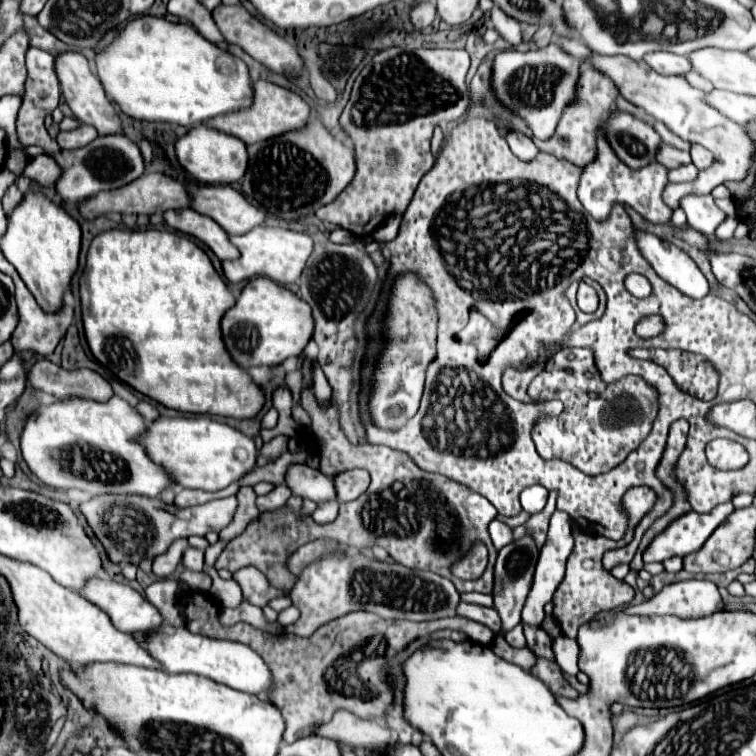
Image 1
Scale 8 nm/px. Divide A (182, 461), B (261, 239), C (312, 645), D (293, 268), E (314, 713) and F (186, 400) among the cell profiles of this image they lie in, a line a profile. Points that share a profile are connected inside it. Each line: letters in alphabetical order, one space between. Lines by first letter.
A
B D
C E
F

